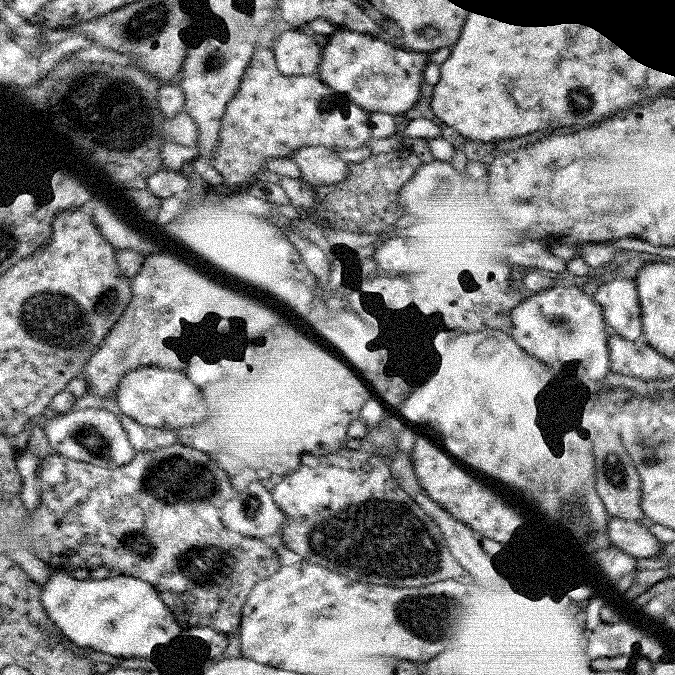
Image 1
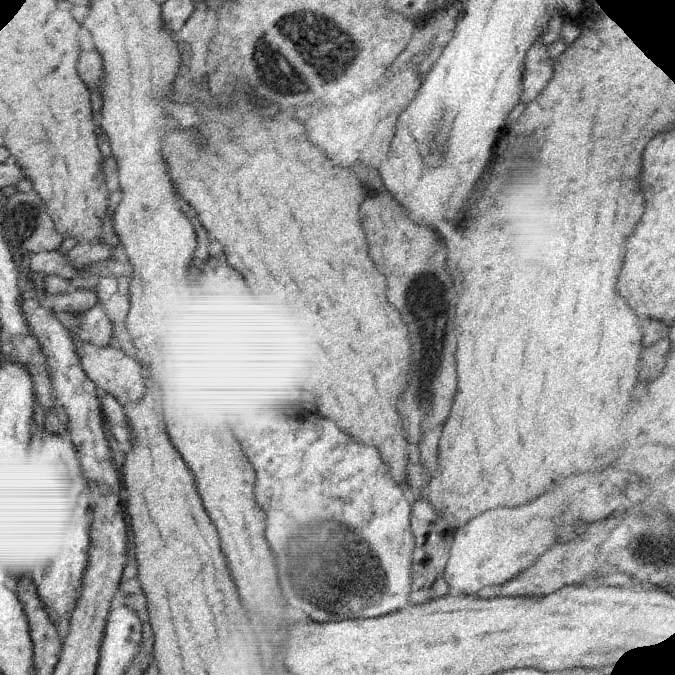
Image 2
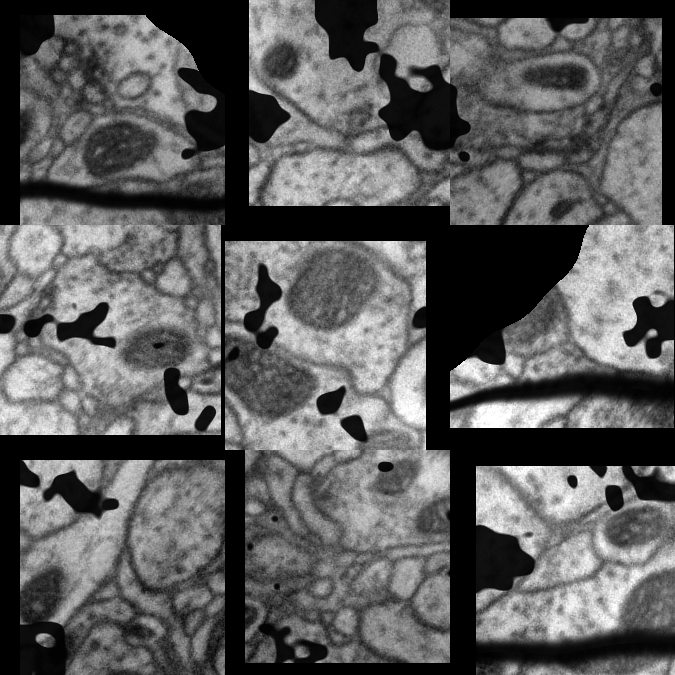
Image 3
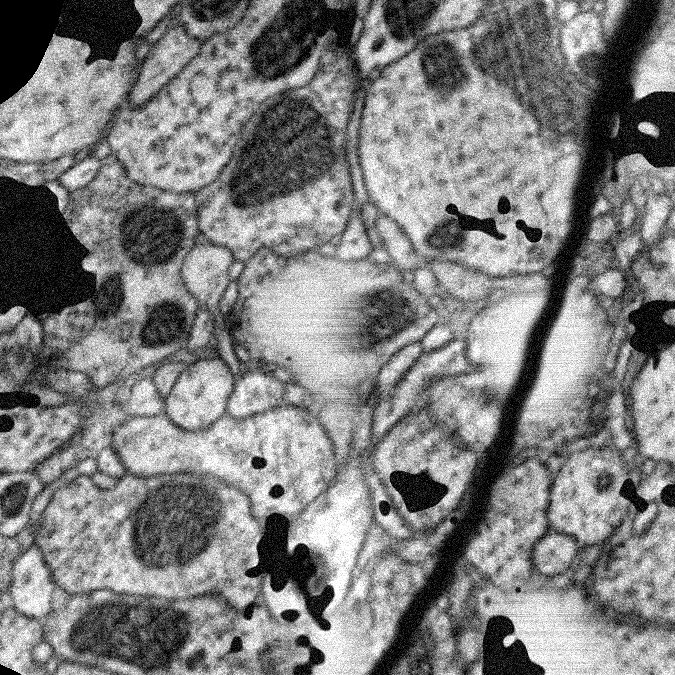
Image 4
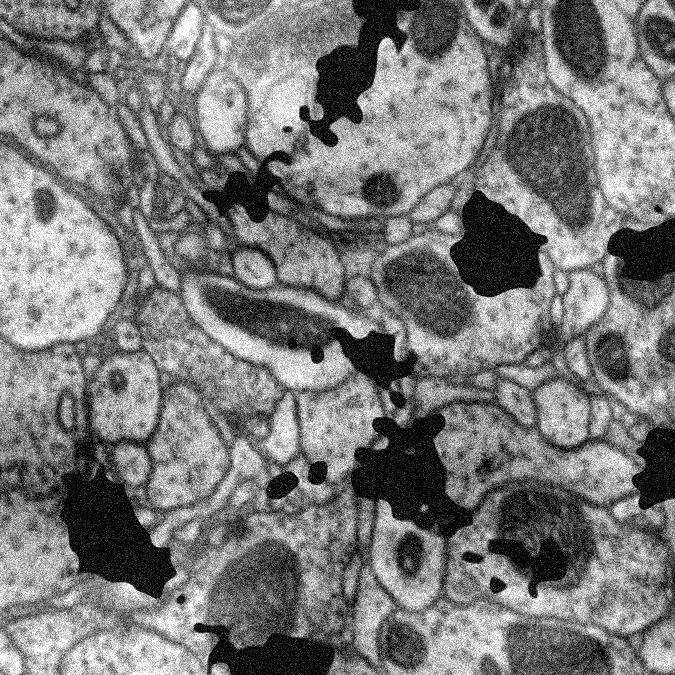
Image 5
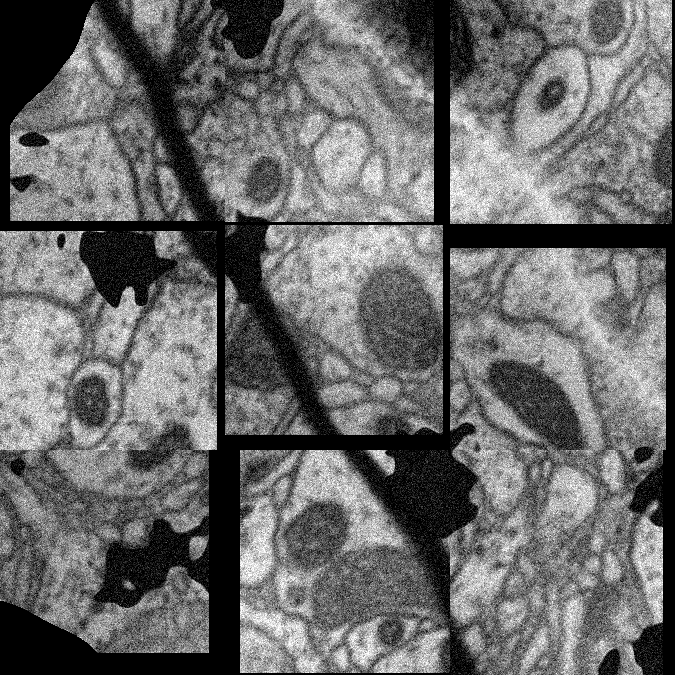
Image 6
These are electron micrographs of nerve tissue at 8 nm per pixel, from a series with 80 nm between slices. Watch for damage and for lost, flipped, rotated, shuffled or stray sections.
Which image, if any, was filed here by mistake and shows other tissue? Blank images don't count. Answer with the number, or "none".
2

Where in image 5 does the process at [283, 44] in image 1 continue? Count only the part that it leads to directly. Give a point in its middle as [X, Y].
[132, 464]

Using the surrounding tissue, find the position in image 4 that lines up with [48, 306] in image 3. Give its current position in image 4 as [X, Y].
[244, 319]

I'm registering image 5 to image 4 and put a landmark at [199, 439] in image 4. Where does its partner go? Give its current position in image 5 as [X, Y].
[549, 456]

